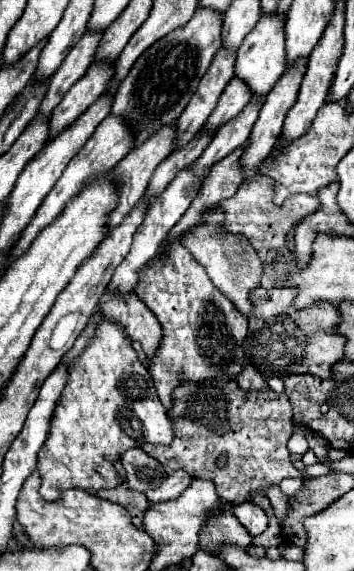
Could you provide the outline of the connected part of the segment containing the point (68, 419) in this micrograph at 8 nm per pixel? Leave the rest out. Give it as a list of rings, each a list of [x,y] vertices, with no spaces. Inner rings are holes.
[[[103,319],[97,327],[95,337],[81,353],[79,361],[69,369],[69,381],[61,393],[57,409],[51,419],[51,431],[45,441],[45,447],[39,451],[37,469],[41,473],[43,485],[41,495],[47,501],[57,501],[67,489],[83,489],[97,493],[101,489],[113,489],[119,483],[119,473],[113,463],[129,449],[141,447],[143,443],[163,443],[173,441],[171,419],[165,413],[165,407],[157,399],[153,379],[145,363],[139,361],[137,353],[131,347],[131,341],[125,337],[117,323]]]

